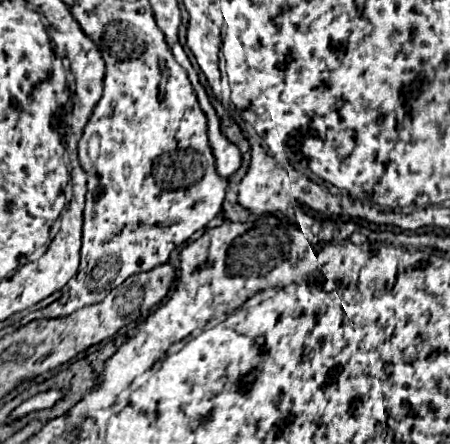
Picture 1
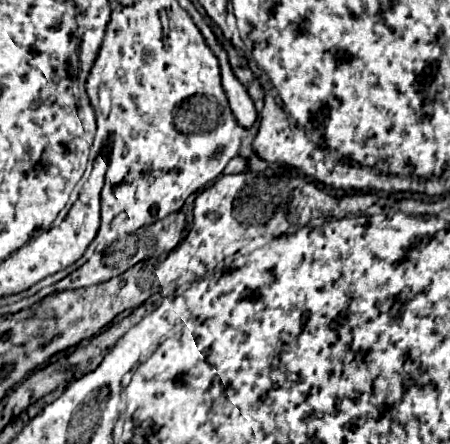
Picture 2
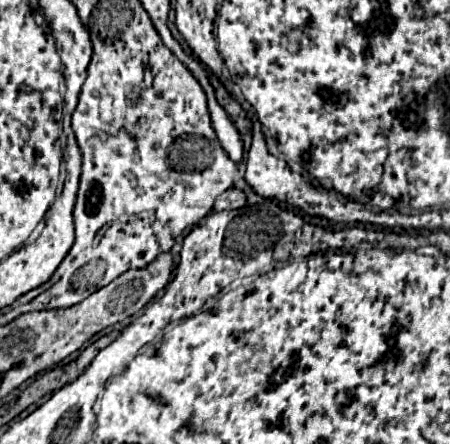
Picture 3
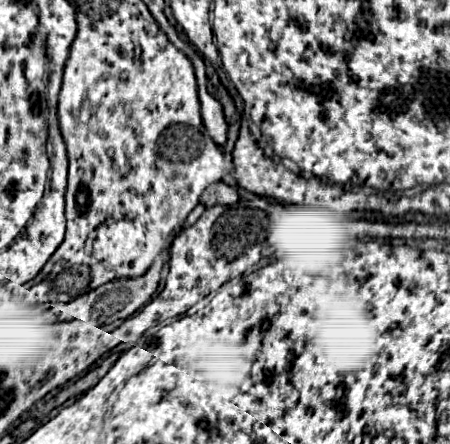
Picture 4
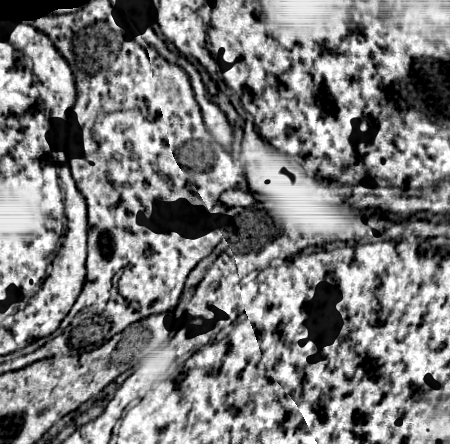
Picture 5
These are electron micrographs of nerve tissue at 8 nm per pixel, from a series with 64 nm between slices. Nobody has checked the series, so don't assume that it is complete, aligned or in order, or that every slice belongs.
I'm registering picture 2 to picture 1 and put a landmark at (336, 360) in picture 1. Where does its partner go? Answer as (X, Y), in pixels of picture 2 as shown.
(336, 310)

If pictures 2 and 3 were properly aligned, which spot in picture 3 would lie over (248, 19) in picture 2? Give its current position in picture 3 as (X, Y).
(234, 58)

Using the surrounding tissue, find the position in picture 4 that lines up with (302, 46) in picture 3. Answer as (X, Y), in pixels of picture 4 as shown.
(290, 44)

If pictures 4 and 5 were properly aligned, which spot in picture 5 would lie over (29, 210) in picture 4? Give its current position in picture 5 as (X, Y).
(47, 263)

